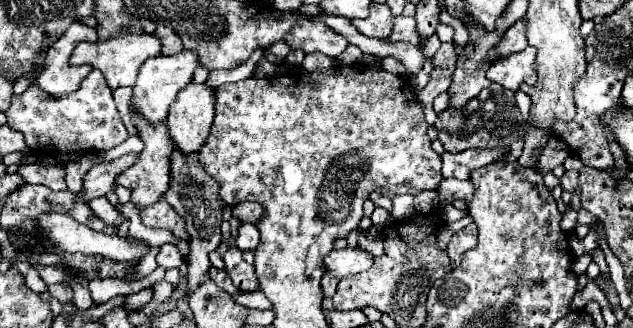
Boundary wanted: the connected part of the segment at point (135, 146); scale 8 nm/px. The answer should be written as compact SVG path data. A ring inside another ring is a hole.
M138 135L129 136L125 142L106 150L106 152L94 152L92 156L96 158L96 162L106 162L106 160L114 160L118 156L124 156L128 153L140 153L144 149L144 143Z

